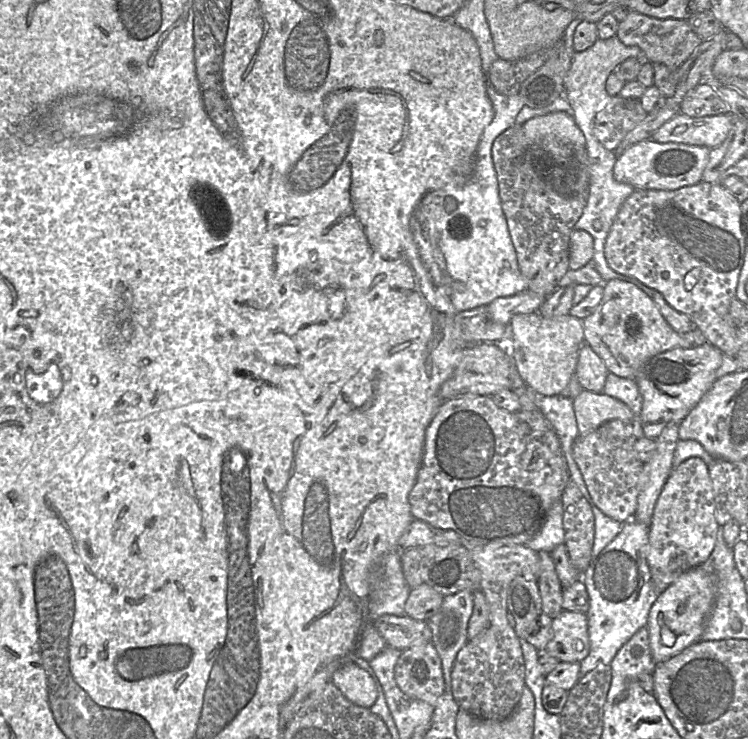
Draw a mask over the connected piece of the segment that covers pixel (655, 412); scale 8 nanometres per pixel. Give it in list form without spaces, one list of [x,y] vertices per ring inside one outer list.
[[[710,343],[692,346],[689,349],[674,348],[652,357],[639,371],[635,381],[643,397],[641,423],[646,438],[656,439],[670,423],[681,423],[690,411],[702,400],[719,379],[717,370],[722,364],[723,353]]]

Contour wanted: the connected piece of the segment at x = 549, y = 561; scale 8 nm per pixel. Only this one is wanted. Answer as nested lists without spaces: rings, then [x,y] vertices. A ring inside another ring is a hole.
[[[538,551],[540,569],[538,586],[542,600],[542,612],[555,618],[562,610],[562,586],[555,571],[553,558],[549,552]]]

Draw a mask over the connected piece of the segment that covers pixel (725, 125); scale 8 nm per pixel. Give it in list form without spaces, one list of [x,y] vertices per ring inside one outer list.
[[[677,113],[651,137],[658,143],[678,143],[713,149],[721,145],[732,127],[731,115],[690,117]]]

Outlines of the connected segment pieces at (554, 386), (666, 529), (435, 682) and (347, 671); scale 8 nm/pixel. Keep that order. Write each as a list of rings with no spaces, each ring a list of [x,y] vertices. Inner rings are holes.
[[[533,312],[515,315],[510,328],[511,342],[505,347],[522,379],[537,395],[560,395],[576,374],[579,352],[585,343],[583,320],[571,315],[545,318],[539,312]]]
[[[699,457],[688,458],[670,474],[657,500],[649,527],[647,563],[659,593],[684,572],[703,565],[709,559],[718,528],[708,465]]]
[[[432,642],[416,644],[402,650],[394,675],[404,694],[434,707],[444,691],[442,662]]]
[[[346,663],[339,667],[331,681],[349,701],[358,706],[370,708],[377,700],[374,680],[356,663]]]

